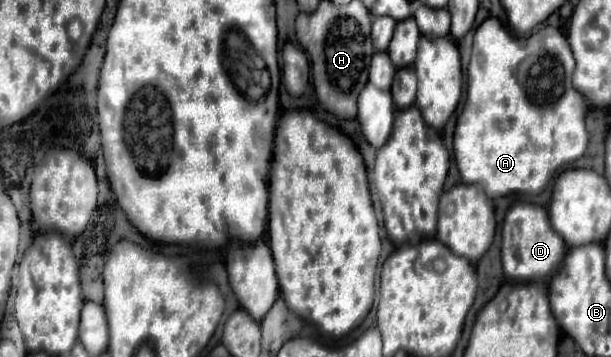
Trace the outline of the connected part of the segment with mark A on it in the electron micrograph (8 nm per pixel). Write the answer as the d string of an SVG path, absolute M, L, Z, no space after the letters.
M488 18L476 30L468 66L468 96L454 130L456 164L466 184L480 184L488 198L500 198L514 192L540 194L560 166L574 162L584 154L588 144L584 124L588 104L572 88L572 70L574 58L570 46L556 28L536 32L534 46L526 46L526 40L512 38L496 18Z

